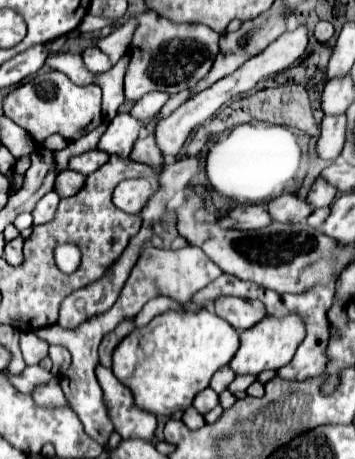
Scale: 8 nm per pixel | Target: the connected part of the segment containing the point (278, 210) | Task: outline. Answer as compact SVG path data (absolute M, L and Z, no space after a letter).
M284 193L284 195L280 195L280 199L274 199L272 203L268 203L268 211L274 221L300 223L314 211L314 207L308 201L298 199L292 193Z

